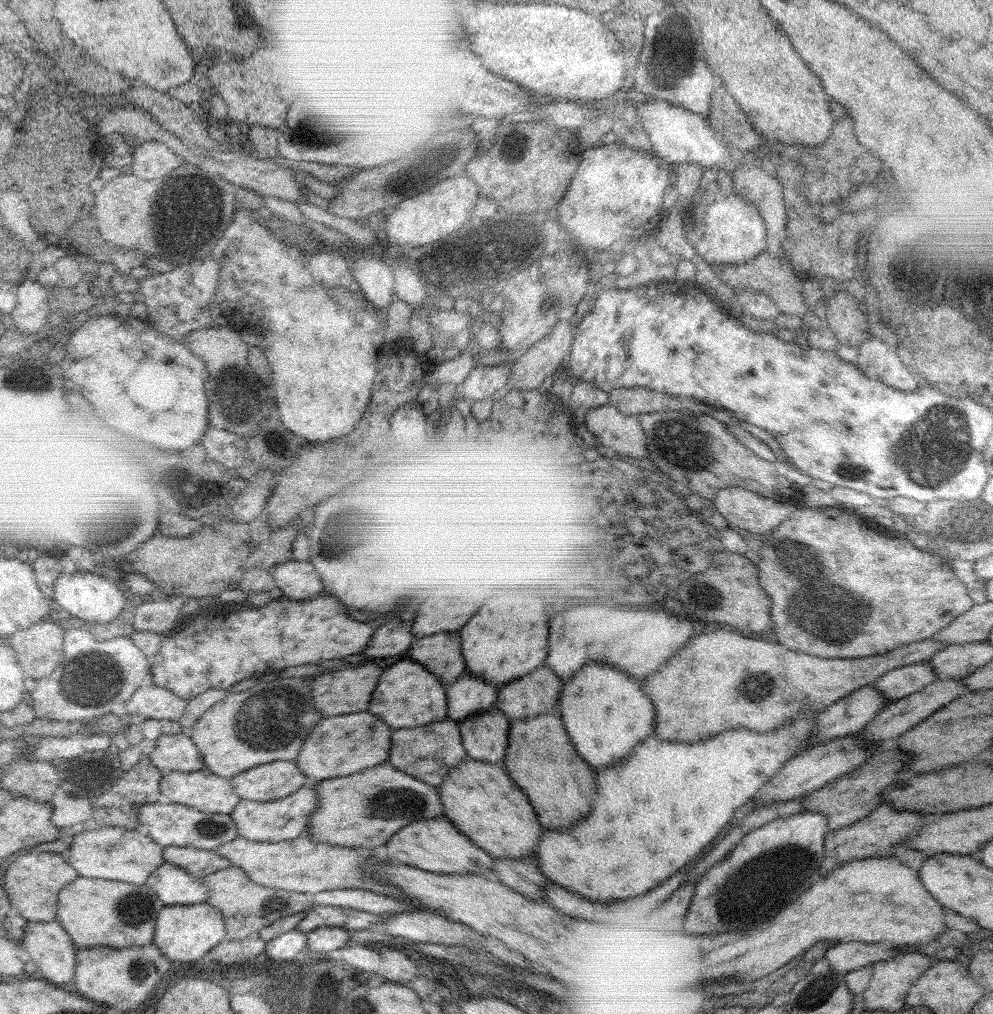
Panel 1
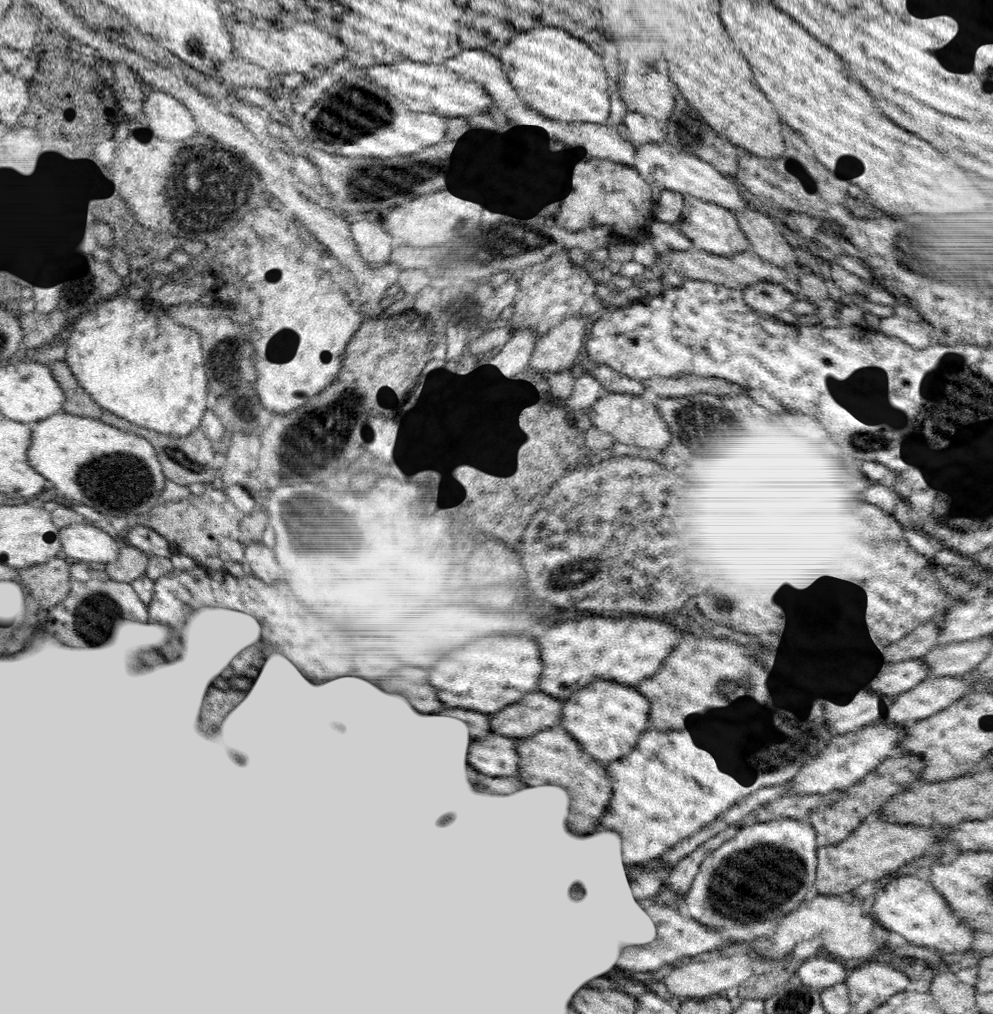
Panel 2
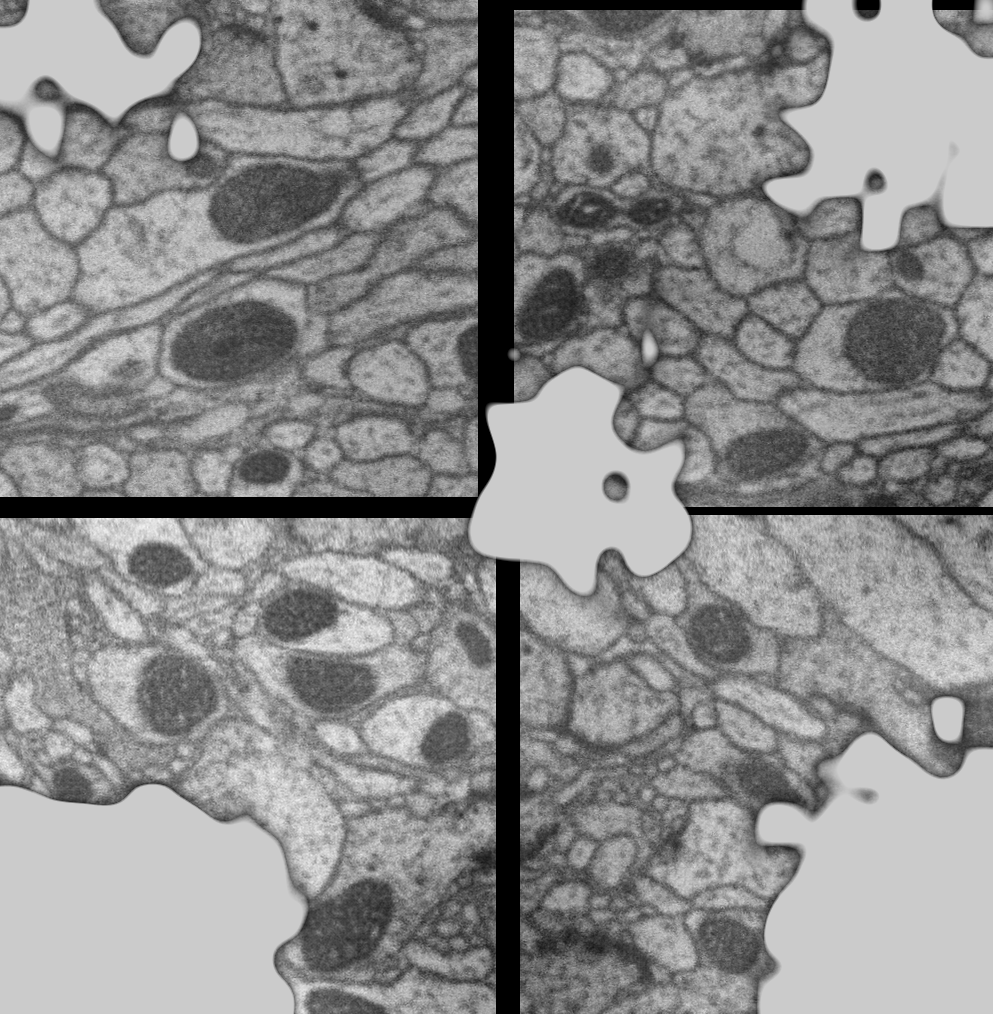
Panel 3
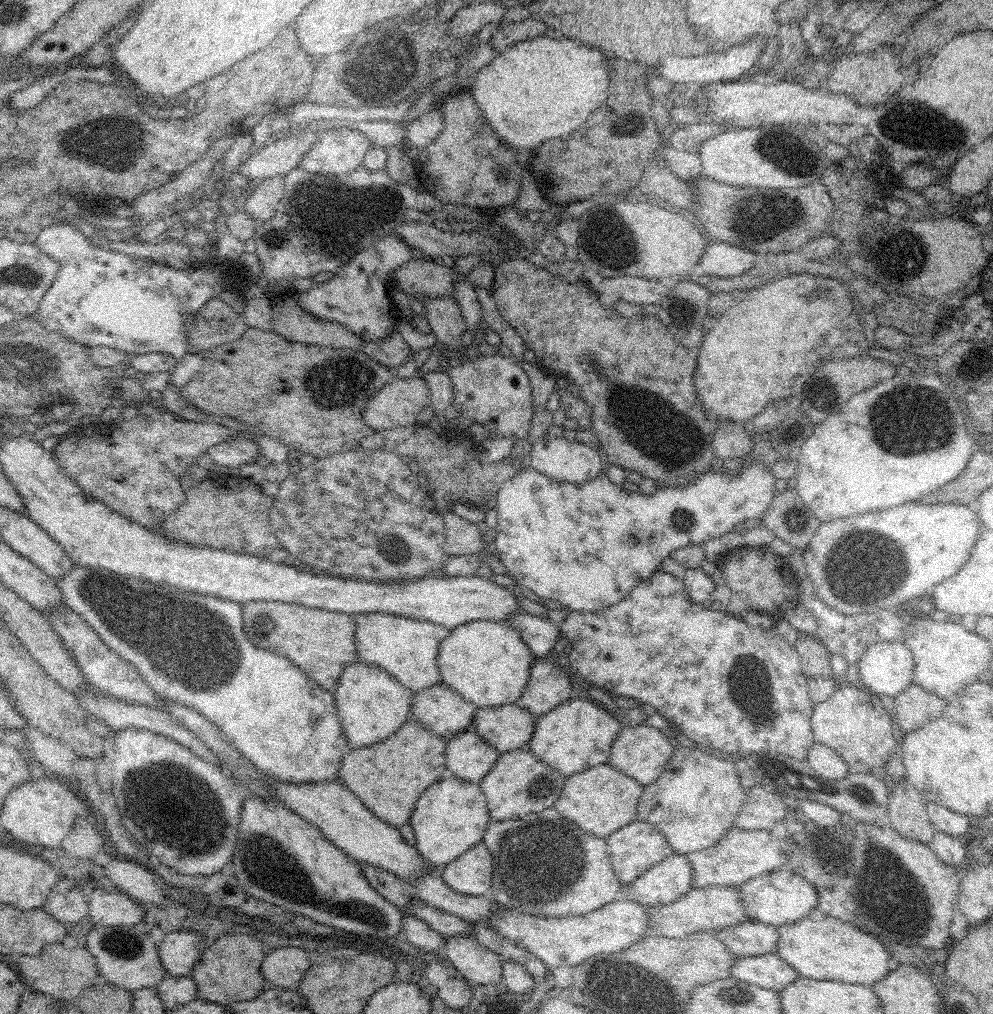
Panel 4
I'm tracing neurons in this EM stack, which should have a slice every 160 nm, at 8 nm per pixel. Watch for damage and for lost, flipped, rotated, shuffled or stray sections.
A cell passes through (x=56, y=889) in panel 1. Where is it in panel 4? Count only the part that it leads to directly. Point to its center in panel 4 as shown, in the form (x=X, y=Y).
(x=911, y=1002)

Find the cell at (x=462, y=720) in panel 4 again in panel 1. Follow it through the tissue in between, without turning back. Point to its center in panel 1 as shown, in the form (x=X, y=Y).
(x=539, y=692)

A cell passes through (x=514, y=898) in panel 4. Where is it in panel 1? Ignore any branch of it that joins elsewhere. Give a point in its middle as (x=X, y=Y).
(x=358, y=811)

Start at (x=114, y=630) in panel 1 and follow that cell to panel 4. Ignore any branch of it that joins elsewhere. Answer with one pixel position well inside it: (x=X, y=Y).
(x=813, y=661)

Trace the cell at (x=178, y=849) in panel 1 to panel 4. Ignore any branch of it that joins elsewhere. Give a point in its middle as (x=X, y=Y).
(x=753, y=938)

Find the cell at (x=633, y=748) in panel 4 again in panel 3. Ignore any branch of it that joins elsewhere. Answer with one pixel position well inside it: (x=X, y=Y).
(x=830, y=211)

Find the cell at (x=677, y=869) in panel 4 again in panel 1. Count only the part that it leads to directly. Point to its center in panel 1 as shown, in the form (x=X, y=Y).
(x=286, y=819)

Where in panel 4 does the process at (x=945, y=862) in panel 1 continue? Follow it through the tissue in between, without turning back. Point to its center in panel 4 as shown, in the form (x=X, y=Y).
(x=43, y=811)

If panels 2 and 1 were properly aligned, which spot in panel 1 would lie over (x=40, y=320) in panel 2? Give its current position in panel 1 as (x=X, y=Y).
(x=25, y=332)

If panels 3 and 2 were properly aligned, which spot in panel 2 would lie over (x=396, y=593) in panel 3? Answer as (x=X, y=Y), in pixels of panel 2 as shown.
(x=434, y=93)

